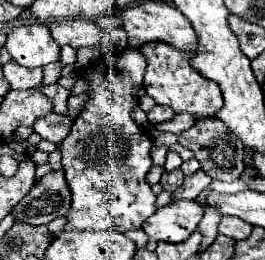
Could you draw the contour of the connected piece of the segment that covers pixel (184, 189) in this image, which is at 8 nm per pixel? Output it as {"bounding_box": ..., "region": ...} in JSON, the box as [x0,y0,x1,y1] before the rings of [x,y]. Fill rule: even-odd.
{"bounding_box":[171,172,211,200],"region":[[[195,172],[191,176],[185,176],[183,184],[171,194],[173,200],[195,200],[201,190],[205,190],[211,184],[211,178],[205,172]]]}

